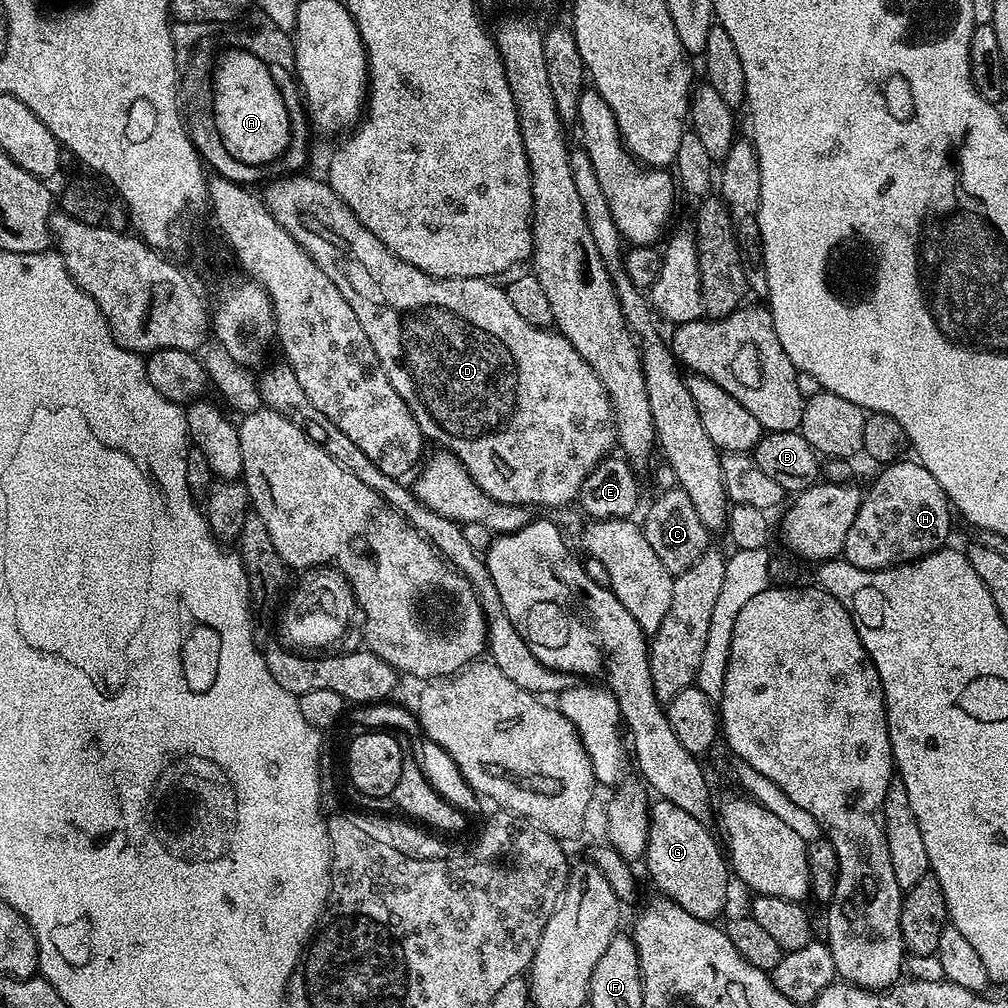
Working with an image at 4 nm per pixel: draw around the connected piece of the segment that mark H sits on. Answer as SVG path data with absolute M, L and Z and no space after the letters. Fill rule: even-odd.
M901 458L893 463L885 464L879 469L876 481L863 493L858 514L854 514L854 523L850 526L850 534L846 534L846 546L843 559L849 560L862 570L882 570L893 568L895 564L909 564L911 560L921 560L931 552L936 552L949 543L948 535L952 532L952 516L954 509L948 502L948 495L938 486L934 474L926 470L912 458Z

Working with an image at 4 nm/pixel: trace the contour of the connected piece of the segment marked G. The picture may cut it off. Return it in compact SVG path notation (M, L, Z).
M653 799L648 809L648 845L642 864L648 867L648 876L663 899L673 900L694 918L712 922L728 900L730 864L717 837L715 840L708 833L708 826L694 814L674 806L674 802Z

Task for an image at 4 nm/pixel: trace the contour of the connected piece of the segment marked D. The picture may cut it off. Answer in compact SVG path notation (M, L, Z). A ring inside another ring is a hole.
M304 175L282 176L265 183L262 188L264 204L270 210L274 222L278 222L278 226L282 226L282 230L286 230L286 234L290 234L290 238L294 238L294 242L298 242L298 246L302 246L302 250L306 250L306 254L310 254L310 258L322 266L322 274L326 274L326 278L330 278L330 282L342 290L342 298L350 302L350 310L354 310L362 330L366 330L366 338L370 338L370 346L374 346L374 354L378 354L378 362L382 362L382 370L386 370L386 378L390 378L390 386L398 390L398 398L402 398L410 414L414 414L425 441L432 443L433 440L440 444L436 446L443 451L457 456L476 485L498 502L535 506L537 509L560 508L571 500L573 503L579 497L582 482L586 482L590 470L594 470L594 466L598 466L598 462L609 455L616 444L612 403L608 400L608 392L602 386L598 374L590 370L588 363L581 358L578 350L574 350L574 346L570 346L563 334L551 327L539 328L537 324L526 322L526 318L522 318L522 314L510 306L510 298L501 285L499 288L496 282L488 278L438 278L418 270L418 266L410 262L402 262L402 258L398 258L381 240L374 238L366 226L362 226L362 222L342 202L342 198L334 194L327 179L315 180L312 176Z

